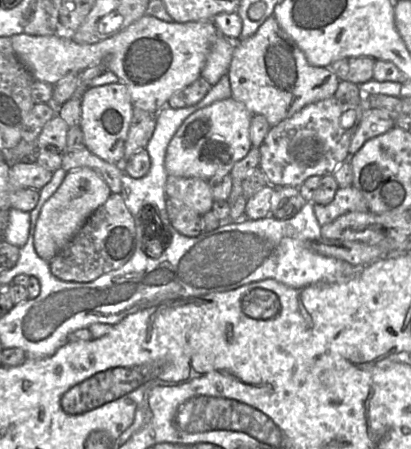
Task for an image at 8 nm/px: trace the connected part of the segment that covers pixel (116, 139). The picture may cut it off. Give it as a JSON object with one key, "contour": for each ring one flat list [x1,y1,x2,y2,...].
{"contour":[[109,83,87,87,81,96,80,128,83,133,83,144,99,158,112,163,124,162,124,145,127,138,133,104,125,84]]}

